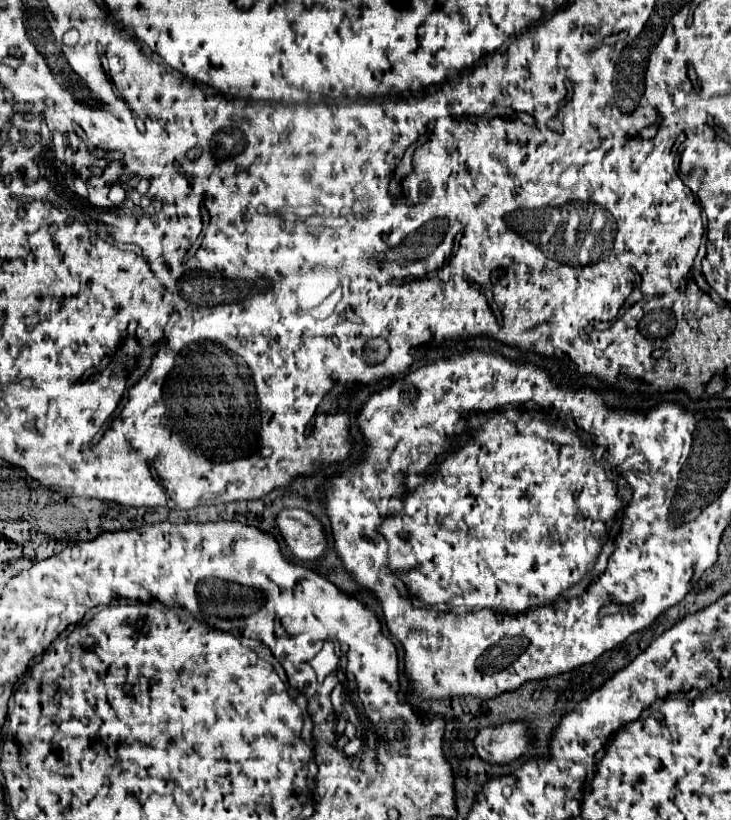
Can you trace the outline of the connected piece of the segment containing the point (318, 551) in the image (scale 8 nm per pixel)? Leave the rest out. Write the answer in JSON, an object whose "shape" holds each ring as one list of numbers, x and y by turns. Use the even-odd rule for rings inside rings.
{"shape":[[283,509,277,515,279,531,291,553,303,561,319,559,327,553,323,523,303,509]]}

